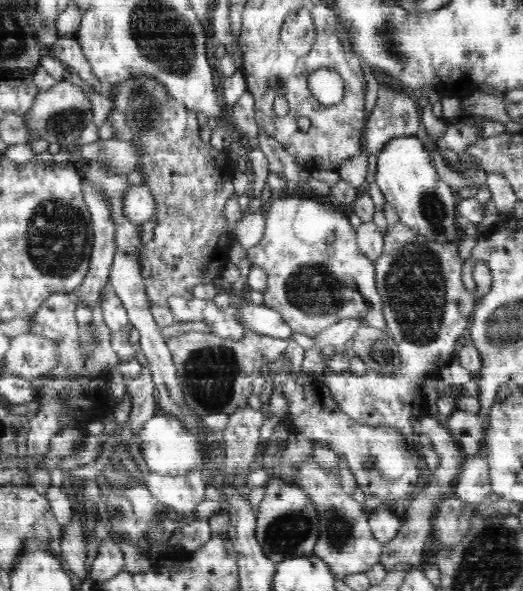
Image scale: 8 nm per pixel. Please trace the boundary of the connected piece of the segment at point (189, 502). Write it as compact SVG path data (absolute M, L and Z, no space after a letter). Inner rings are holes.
M192 470L188 474L178 476L159 475L156 473L144 473L142 476L152 496L155 496L155 499L165 504L165 506L174 508L179 516L193 514L196 506L205 499L206 481L202 479L201 470Z

